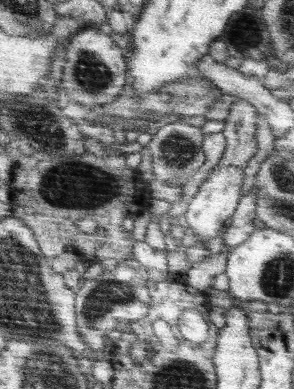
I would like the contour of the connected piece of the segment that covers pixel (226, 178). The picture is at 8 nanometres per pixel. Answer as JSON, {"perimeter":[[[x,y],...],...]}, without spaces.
{"perimeter":[[[215,165],[210,177],[205,180],[202,186],[198,187],[198,191],[191,199],[191,202],[187,204],[188,210],[184,215],[187,228],[191,229],[191,231],[204,242],[217,237],[219,231],[225,226],[225,221],[228,218],[232,218],[232,215],[236,211],[236,206],[242,197],[242,184],[243,168]]]}

